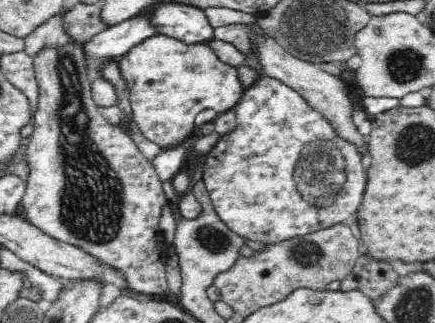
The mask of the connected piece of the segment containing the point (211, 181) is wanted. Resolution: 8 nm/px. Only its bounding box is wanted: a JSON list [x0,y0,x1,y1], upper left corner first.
[199,38,367,244]

